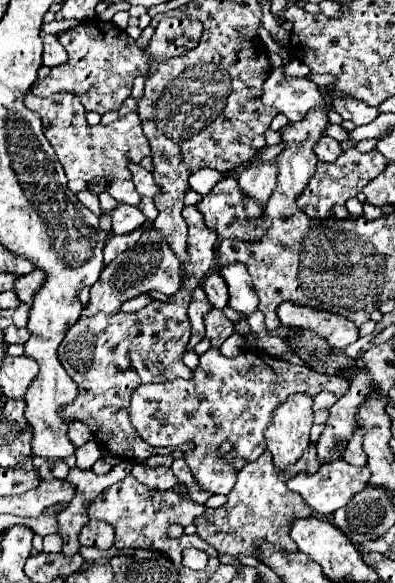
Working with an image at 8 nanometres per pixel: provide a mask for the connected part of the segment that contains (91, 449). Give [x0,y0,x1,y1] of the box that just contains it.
[75,438,101,468]

